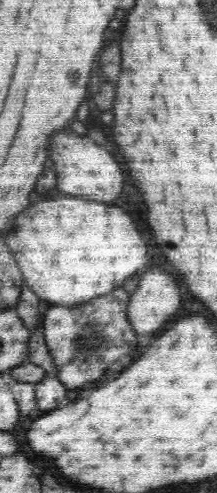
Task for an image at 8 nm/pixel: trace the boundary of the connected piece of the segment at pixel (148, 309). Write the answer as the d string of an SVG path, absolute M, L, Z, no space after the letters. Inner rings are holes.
M140 270L142 278L136 291L131 294L128 306L128 323L131 328L144 340L152 334L162 331L163 325L170 321L180 308L180 290L174 276L162 270Z

